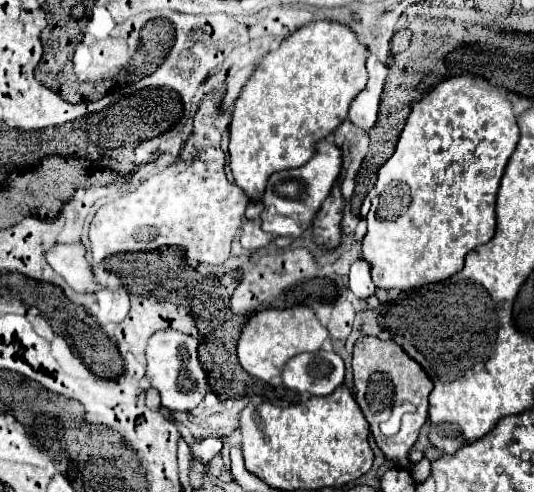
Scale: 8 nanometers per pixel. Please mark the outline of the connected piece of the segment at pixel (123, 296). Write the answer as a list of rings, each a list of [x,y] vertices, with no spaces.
[[[100,290],[98,294],[98,320],[100,324],[106,322],[122,322],[128,314],[128,294],[124,290],[120,292],[110,292],[110,290]]]

